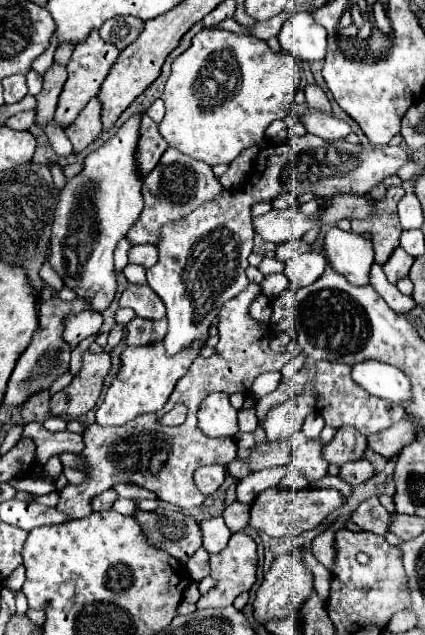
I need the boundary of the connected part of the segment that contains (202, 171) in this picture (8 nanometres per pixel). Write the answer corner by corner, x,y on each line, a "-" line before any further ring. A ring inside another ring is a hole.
167,148
159,164
145,176
141,192
145,198
145,208
139,220
127,232
127,240
131,242
131,246
159,244
159,228
163,228
163,224
169,224
171,220
181,220
183,216
187,216
187,212
203,206
207,200
213,200
215,196
219,196
219,192
223,192
223,186
219,184
219,178
213,176
209,164
187,158
175,148

